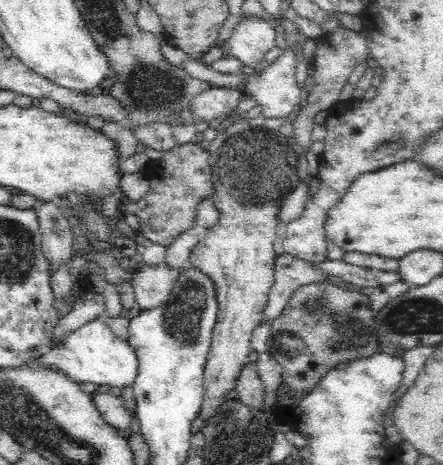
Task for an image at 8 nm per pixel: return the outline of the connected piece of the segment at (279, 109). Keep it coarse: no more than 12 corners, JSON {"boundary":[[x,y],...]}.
{"boundary":[[284,19],[287,48],[241,90],[264,118],[285,119],[303,99],[295,47],[307,39]]}

